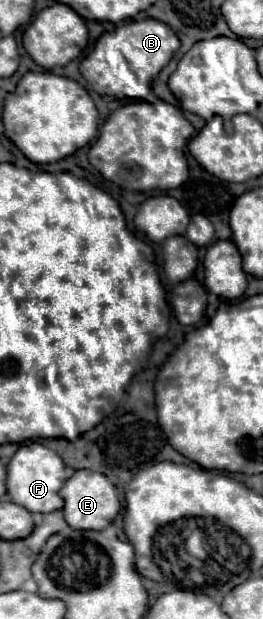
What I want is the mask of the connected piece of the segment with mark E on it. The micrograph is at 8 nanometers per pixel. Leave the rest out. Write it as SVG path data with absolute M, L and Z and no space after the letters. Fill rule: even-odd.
M77 470L59 490L59 494L65 498L65 522L75 530L103 530L113 522L121 508L117 488L107 480L107 476L91 470Z

